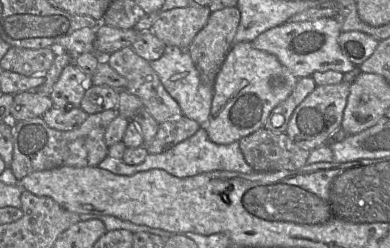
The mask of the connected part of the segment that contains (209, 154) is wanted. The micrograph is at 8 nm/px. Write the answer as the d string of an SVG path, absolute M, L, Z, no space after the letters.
M201 126L194 135L176 144L167 151L157 154L149 153L140 164L128 165L124 163L122 159L107 156L98 167L117 175L133 175L150 169L163 169L169 174L179 178L191 177L212 171L236 171L245 174L254 171L245 161L238 141L229 144L216 144L210 140L206 128L203 126Z

